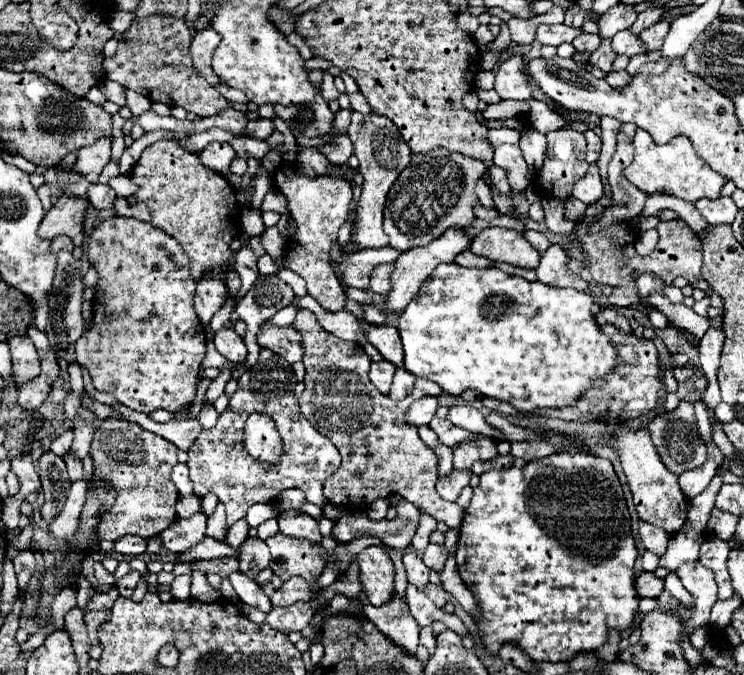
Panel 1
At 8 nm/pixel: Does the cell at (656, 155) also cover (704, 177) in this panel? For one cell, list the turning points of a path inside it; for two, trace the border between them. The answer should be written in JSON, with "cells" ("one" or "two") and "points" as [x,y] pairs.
{"cells":"one","points":[[674,172]]}

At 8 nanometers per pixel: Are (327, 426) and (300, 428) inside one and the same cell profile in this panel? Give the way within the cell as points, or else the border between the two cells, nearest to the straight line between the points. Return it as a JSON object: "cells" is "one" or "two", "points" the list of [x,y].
{"cells":"two","points":[[299,398],[302,414],[322,436],[326,436],[340,451],[341,464],[336,472],[326,480],[323,487],[323,493],[327,502]]}

